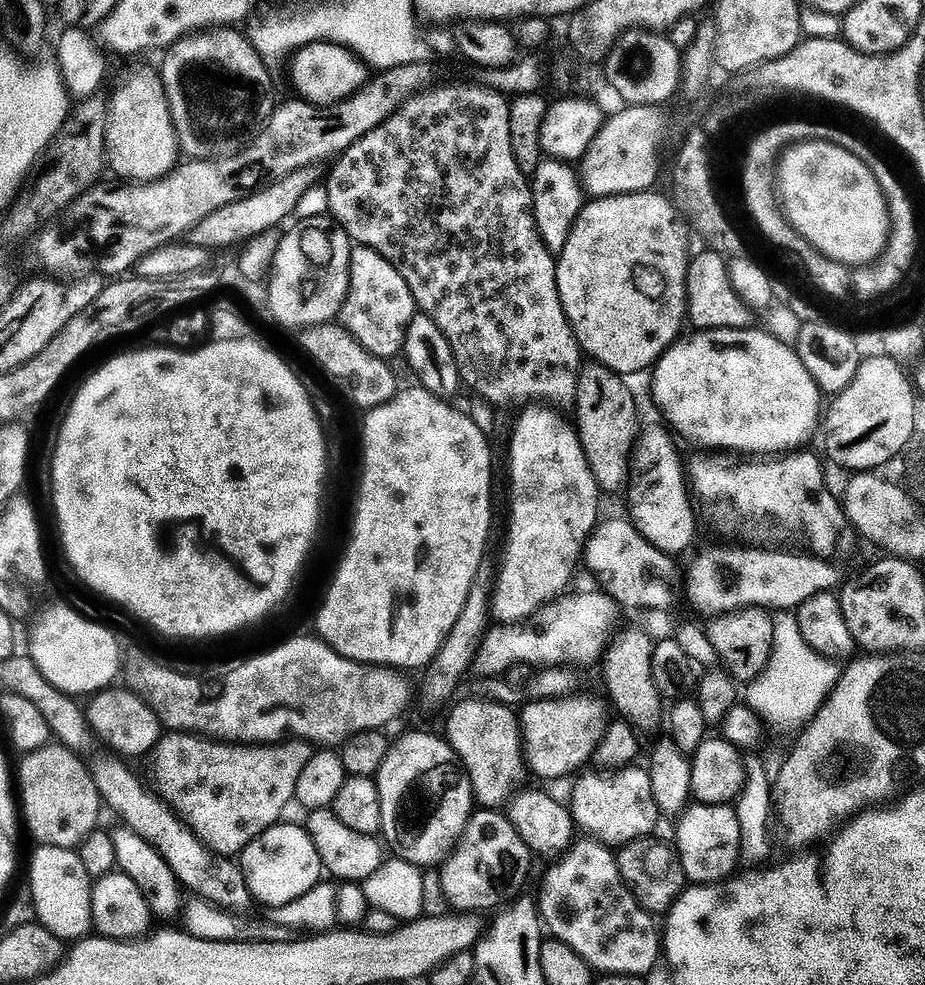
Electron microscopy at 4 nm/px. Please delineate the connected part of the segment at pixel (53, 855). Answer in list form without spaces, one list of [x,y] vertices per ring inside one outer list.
[[[71,848],[35,849],[32,856],[32,877],[30,883],[36,918],[39,923],[54,933],[62,941],[76,942],[87,937],[92,927],[92,885],[94,877],[86,874],[86,866],[82,866],[79,851]]]

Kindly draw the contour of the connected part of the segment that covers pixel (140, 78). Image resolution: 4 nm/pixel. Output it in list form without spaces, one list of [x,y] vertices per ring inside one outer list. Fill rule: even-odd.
[[[155,71],[130,77],[110,96],[106,146],[107,167],[111,171],[113,168],[124,182],[159,182],[177,167],[182,156],[180,142],[167,104],[166,90]]]

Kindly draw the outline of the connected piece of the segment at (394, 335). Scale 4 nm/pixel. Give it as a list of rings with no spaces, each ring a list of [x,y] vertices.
[[[353,258],[350,262],[352,275],[348,282],[348,296],[344,299],[338,320],[370,355],[388,362],[392,360],[391,356],[400,356],[404,352],[407,329],[418,309],[416,300],[410,294],[410,286],[406,286],[397,271],[387,267],[387,275],[381,275],[378,270],[382,266],[381,261],[370,259],[372,260],[367,262],[365,272],[360,258]]]

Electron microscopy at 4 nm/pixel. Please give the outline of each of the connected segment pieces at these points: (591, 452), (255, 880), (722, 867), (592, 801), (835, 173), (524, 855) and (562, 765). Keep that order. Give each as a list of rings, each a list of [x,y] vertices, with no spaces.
[[[595,362],[589,363],[583,369],[583,379],[588,379],[592,383],[592,388],[588,388],[579,397],[580,405],[576,408],[576,418],[574,417],[575,427],[579,431],[581,444],[584,447],[585,454],[589,460],[590,470],[593,471],[594,478],[597,480],[597,486],[601,493],[616,492],[620,487],[623,489],[630,480],[630,457],[634,451],[632,444],[636,440],[636,431],[638,428],[638,420],[636,424],[636,400],[632,397],[632,392],[628,389],[629,381],[623,376],[619,376],[617,372],[611,372],[609,368],[603,364]]]
[[[287,822],[267,828],[259,838],[245,846],[238,863],[244,872],[246,886],[252,891],[253,901],[257,905],[265,904],[268,910],[302,898],[302,894],[315,888],[325,875],[322,858],[318,858],[318,850],[314,850],[314,842],[307,831],[301,825],[299,828]]]
[[[696,804],[680,817],[675,828],[674,847],[680,854],[685,877],[693,885],[718,884],[737,871],[735,868],[741,861],[739,820],[735,807],[727,804]]]
[[[640,767],[622,768],[611,774],[579,777],[581,780],[572,792],[570,807],[577,829],[585,837],[609,846],[623,846],[651,837],[655,833],[652,831],[662,824],[662,817],[658,802],[654,802],[651,771],[647,767]]]
[[[811,140],[808,144],[797,144],[789,148],[780,157],[778,192],[790,223],[823,256],[845,266],[867,266],[884,253],[890,231],[888,202],[884,198],[884,192],[868,167],[857,156],[842,150],[837,144]]]
[[[480,810],[468,821],[466,830],[460,835],[459,844],[444,861],[442,865],[444,873],[440,876],[440,884],[444,887],[445,898],[456,907],[453,909],[464,914],[482,914],[486,908],[499,909],[505,902],[523,893],[520,891],[528,880],[528,871],[531,870],[532,863],[534,863],[532,853],[529,852],[526,842],[522,842],[518,830],[514,830],[514,826],[508,821],[507,815],[500,810]]]
[[[565,695],[563,698],[552,700],[537,700],[527,705],[524,716],[522,712],[522,735],[524,737],[524,749],[526,751],[526,763],[533,773],[536,772],[544,780],[560,780],[571,772],[579,773],[583,764],[591,761],[594,750],[602,742],[604,732],[608,729],[610,717],[600,700],[592,696]]]

